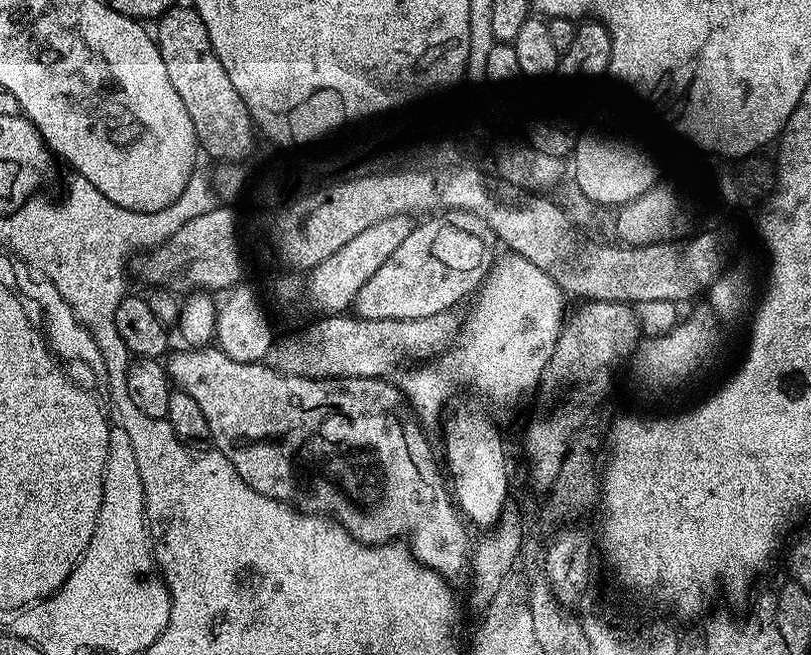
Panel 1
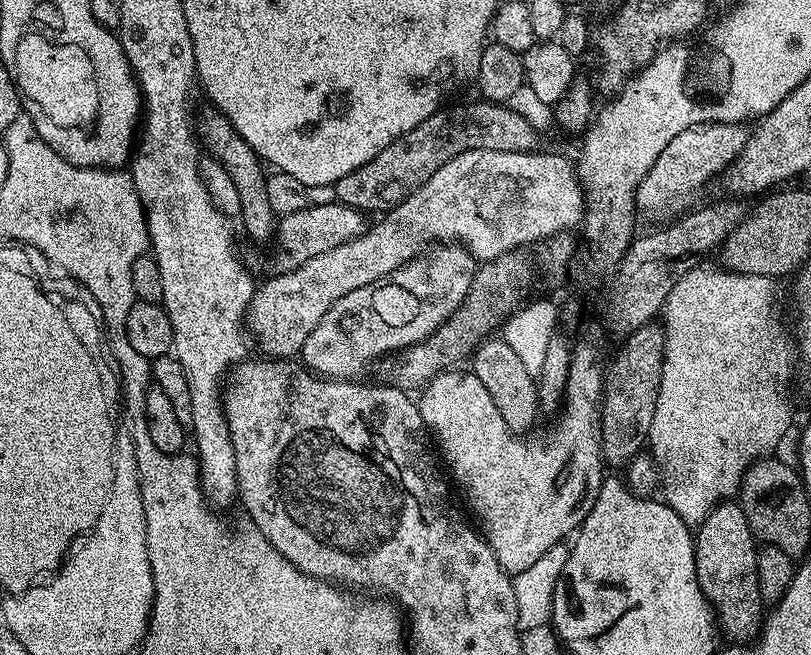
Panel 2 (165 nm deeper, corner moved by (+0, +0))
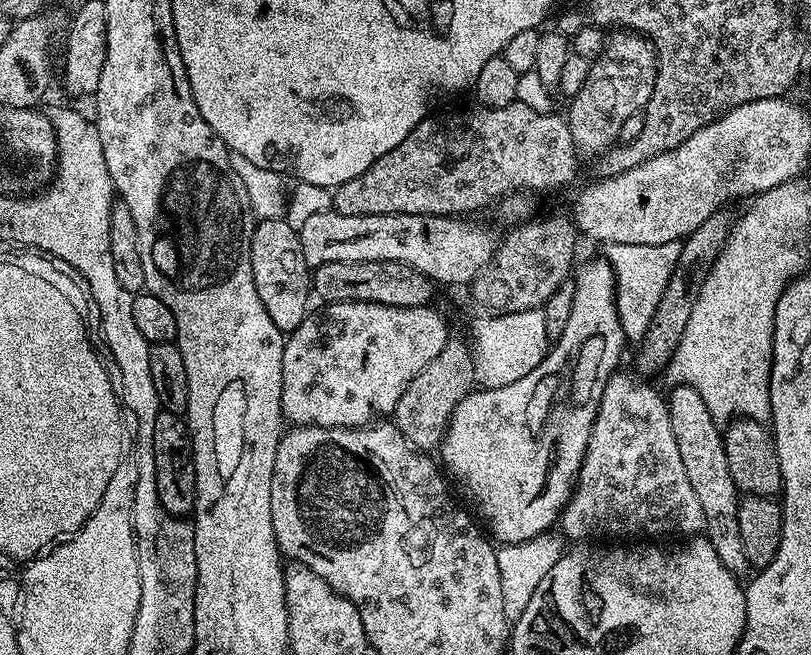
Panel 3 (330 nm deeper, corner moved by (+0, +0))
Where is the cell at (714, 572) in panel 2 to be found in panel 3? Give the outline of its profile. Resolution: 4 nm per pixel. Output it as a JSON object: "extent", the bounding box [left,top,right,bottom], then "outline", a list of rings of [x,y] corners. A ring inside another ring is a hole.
{"extent":[666,384,748,570],"outline":[[[680,384],[670,392],[672,393],[667,393],[666,396],[670,430],[674,430],[674,442],[678,442],[678,454],[682,458],[682,467],[686,469],[686,479],[702,506],[704,532],[714,550],[718,550],[722,566],[740,570],[740,567],[748,564],[738,530],[738,506],[742,496],[734,478],[730,478],[730,462],[726,462],[721,425],[711,416],[702,396],[696,390]]]}

